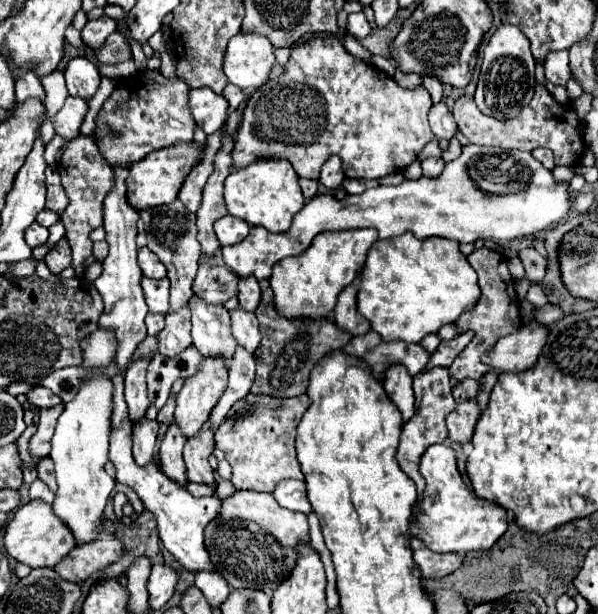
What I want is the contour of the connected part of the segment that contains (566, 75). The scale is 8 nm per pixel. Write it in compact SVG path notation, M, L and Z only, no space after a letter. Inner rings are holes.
M556 51L556 53L548 53L546 61L544 61L544 71L546 71L546 79L554 85L566 87L566 83L570 81L570 67L568 67L568 51Z

